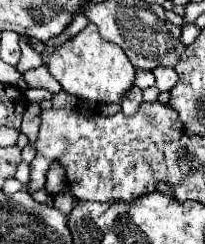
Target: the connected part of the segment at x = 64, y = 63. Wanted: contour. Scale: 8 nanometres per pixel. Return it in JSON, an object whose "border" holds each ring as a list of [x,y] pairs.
{"border":[[[89,23],[71,41],[59,45],[59,49],[53,49],[47,57],[47,69],[61,83],[63,91],[85,101],[121,103],[129,89],[135,87],[135,67],[119,45],[101,39],[93,23]]]}

